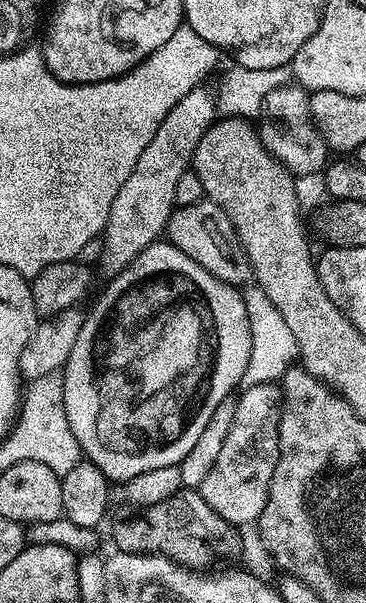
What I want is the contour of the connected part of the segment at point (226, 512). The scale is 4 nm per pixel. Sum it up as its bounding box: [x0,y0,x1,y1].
[200,382,281,526]

